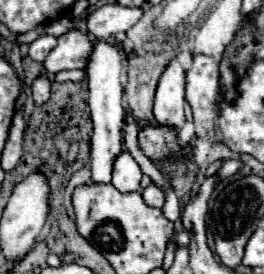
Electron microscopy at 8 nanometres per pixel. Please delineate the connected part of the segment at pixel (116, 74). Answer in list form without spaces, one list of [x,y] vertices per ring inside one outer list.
[[[93,38],[93,50],[87,60],[87,80],[89,80],[89,108],[95,124],[91,138],[91,172],[93,182],[111,182],[111,168],[115,158],[123,152],[121,130],[123,130],[123,52],[109,40]]]

